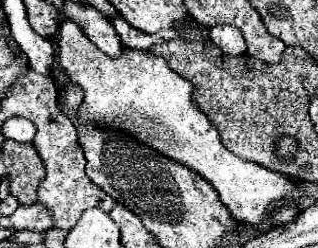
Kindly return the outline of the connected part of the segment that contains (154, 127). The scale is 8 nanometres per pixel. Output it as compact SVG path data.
M64 22L60 26L56 44L58 68L62 68L66 78L84 92L84 100L76 110L76 120L82 126L92 124L100 130L122 130L134 140L158 150L162 156L200 174L214 186L230 214L238 222L250 224L254 230L262 230L260 224L270 206L292 200L298 194L298 184L290 178L242 160L222 144L218 128L192 98L194 86L170 70L164 58L132 48L124 48L124 54L118 58L106 58L86 40L74 22Z

